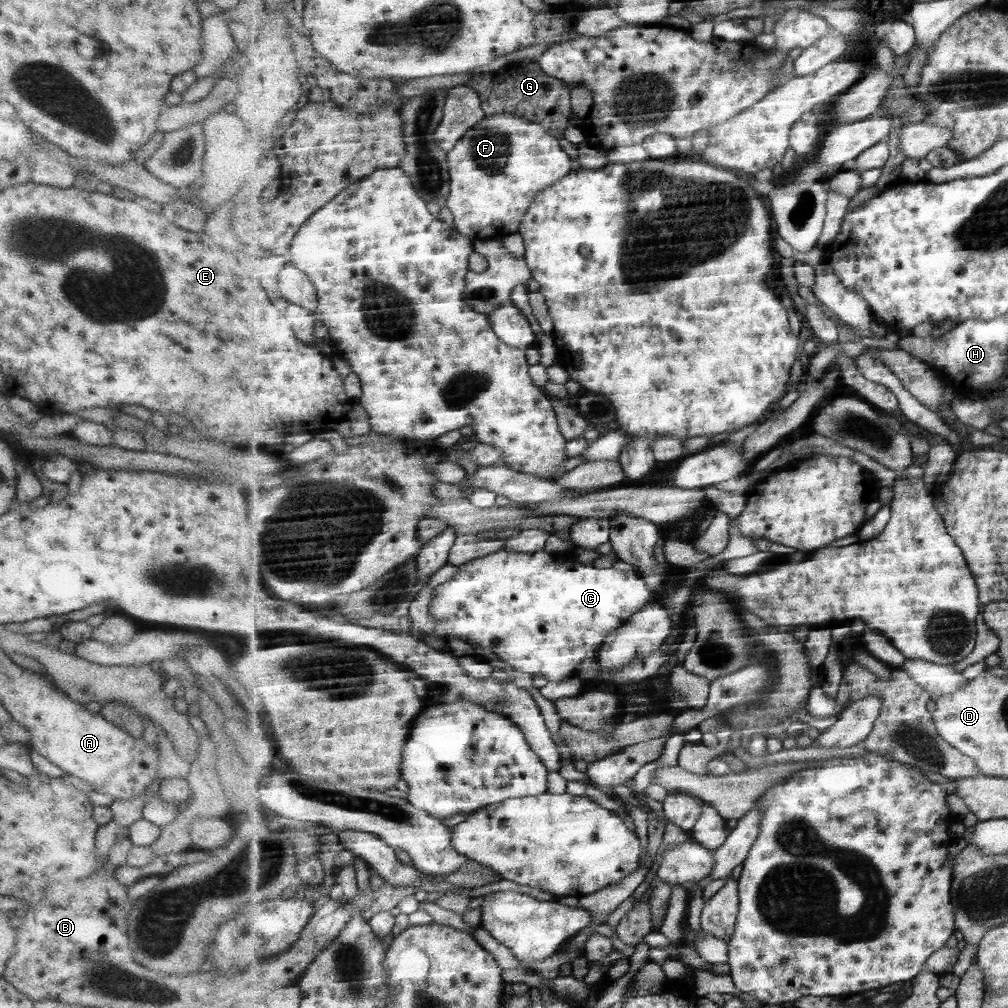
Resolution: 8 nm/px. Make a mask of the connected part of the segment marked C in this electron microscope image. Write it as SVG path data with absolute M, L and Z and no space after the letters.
M502 548L459 565L457 572L434 590L430 609L447 640L458 638L485 651L492 650L492 658L512 669L558 682L573 678L575 668L583 660L595 658L609 633L621 628L655 598L649 584L634 569L623 571L582 564L571 553L511 552Z

